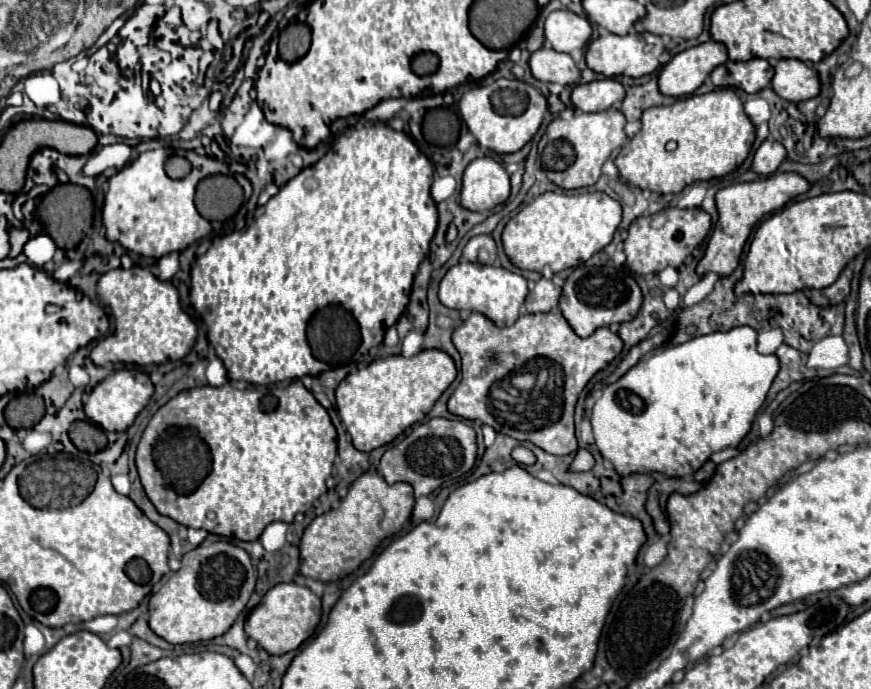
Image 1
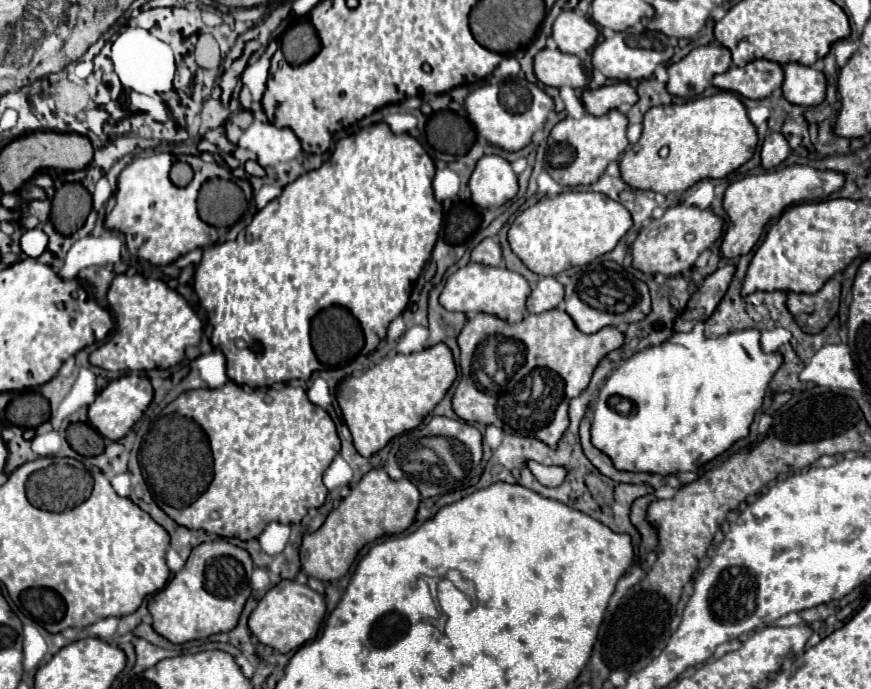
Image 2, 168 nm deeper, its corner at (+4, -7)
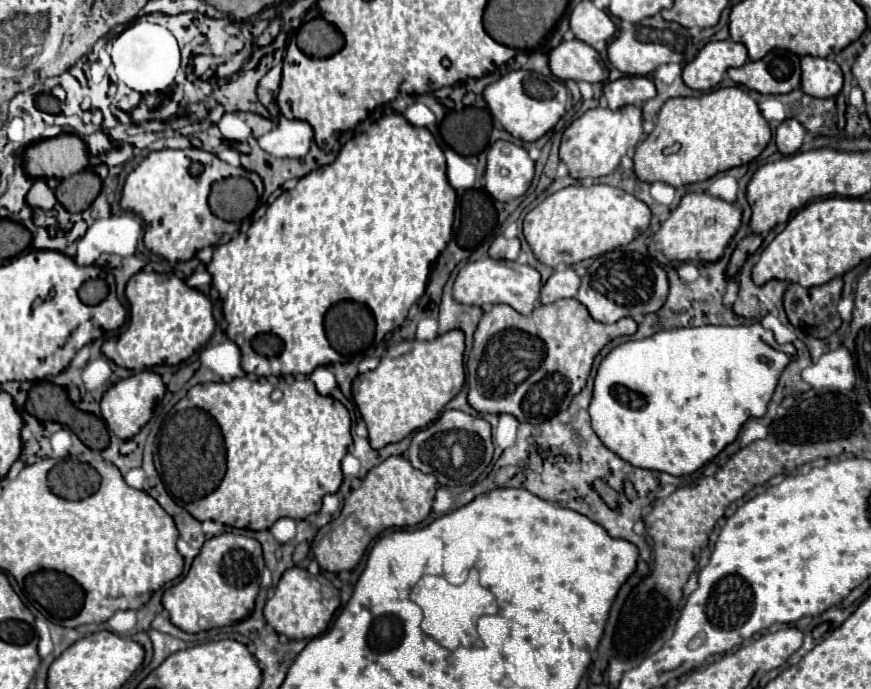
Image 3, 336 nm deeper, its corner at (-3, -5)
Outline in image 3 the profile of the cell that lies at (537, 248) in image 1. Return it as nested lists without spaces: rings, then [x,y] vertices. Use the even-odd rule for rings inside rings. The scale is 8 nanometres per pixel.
[[[593,184],[597,188],[583,188],[583,186],[567,186],[563,190],[557,190],[555,194],[547,196],[539,206],[535,206],[523,220],[523,236],[527,240],[527,244],[531,246],[535,258],[551,268],[559,268],[559,266],[571,266],[575,262],[581,262],[585,258],[591,256],[599,256],[605,252],[611,252],[619,246],[629,244],[631,240],[635,240],[639,234],[643,234],[649,226],[651,220],[651,210],[647,208],[647,204],[643,204],[639,198],[619,190],[619,188],[611,188],[605,184]]]

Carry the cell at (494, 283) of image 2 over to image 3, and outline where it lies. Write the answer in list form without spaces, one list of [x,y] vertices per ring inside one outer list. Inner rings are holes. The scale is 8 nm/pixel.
[[[483,258],[477,262],[465,264],[453,284],[453,298],[459,304],[471,304],[471,306],[483,306],[483,304],[507,304],[519,314],[531,314],[537,306],[541,290],[541,276],[535,268],[509,262],[509,260],[493,260]]]

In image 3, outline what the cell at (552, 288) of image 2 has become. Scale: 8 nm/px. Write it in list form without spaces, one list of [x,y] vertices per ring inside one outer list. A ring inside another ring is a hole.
[[[557,268],[541,288],[541,304],[551,304],[561,298],[573,298],[579,290],[579,276],[573,268]]]

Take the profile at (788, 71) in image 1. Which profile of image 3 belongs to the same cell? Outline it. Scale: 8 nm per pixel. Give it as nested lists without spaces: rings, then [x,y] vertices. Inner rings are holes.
[[[803,56],[801,70],[801,90],[805,94],[811,94],[813,98],[831,98],[839,94],[843,86],[843,74],[833,60]]]

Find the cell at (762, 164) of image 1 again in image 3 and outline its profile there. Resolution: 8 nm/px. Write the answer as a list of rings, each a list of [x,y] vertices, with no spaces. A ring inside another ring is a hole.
[[[787,118],[779,128],[777,128],[777,134],[775,134],[775,144],[777,144],[777,150],[785,156],[789,154],[795,154],[799,148],[801,148],[801,142],[805,138],[805,128],[795,120],[795,118]]]

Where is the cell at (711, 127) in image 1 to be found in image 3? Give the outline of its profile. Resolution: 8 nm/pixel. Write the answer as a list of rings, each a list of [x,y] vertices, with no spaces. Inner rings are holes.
[[[733,86],[695,98],[671,98],[659,110],[653,132],[635,150],[635,176],[641,182],[651,184],[659,180],[673,188],[681,188],[751,162],[765,150],[769,140],[769,124],[743,88]],[[675,142],[681,144],[679,152],[663,154],[663,150]]]

